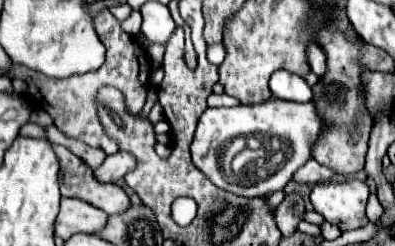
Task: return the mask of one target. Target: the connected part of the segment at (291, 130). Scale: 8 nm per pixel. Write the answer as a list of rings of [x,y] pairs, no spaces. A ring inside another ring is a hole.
[[[270,98],[260,104],[238,104],[234,108],[206,108],[206,112],[198,120],[198,130],[195,131],[190,146],[191,158],[198,170],[218,188],[232,192],[236,196],[246,198],[268,198],[290,182],[294,172],[310,158],[310,148],[320,134],[322,120],[312,102],[288,102]],[[236,136],[254,136],[264,140],[258,150],[260,162],[248,162],[242,172],[236,172],[236,180],[232,180],[232,172],[224,172],[218,162],[218,152],[222,146]]]

